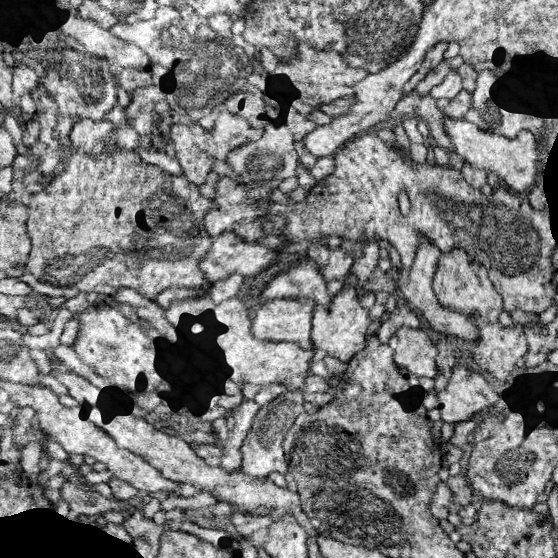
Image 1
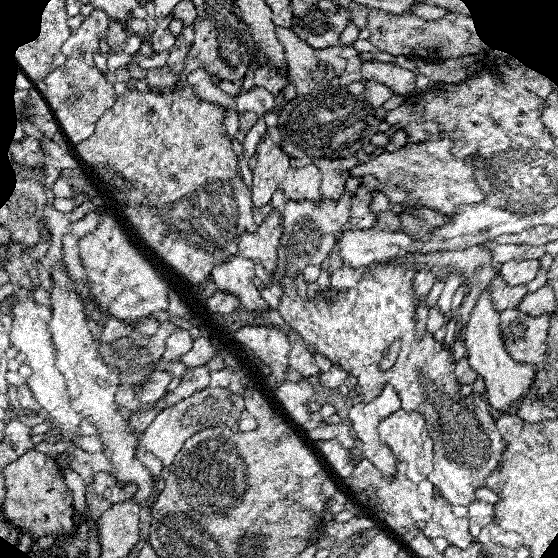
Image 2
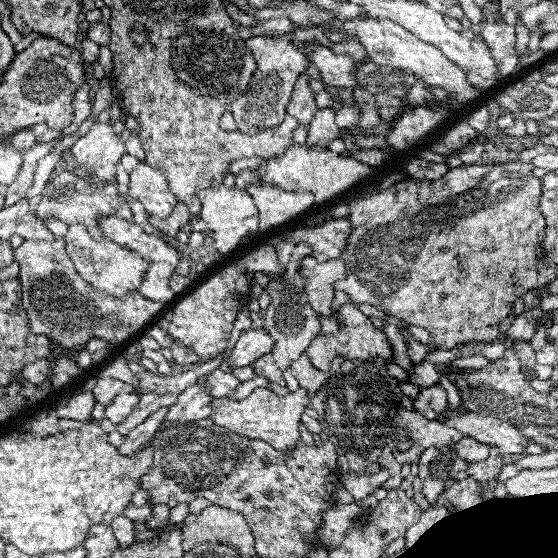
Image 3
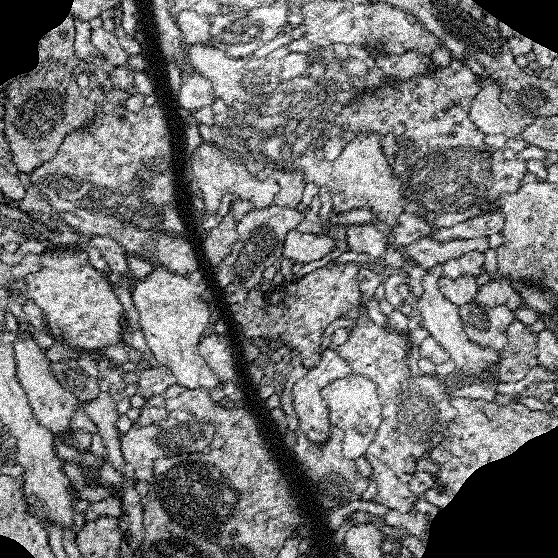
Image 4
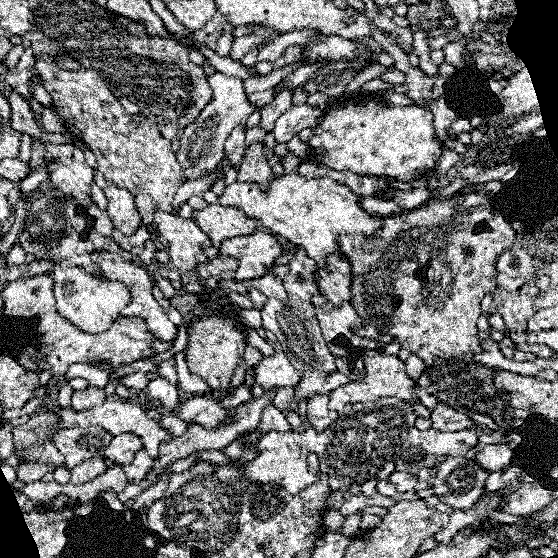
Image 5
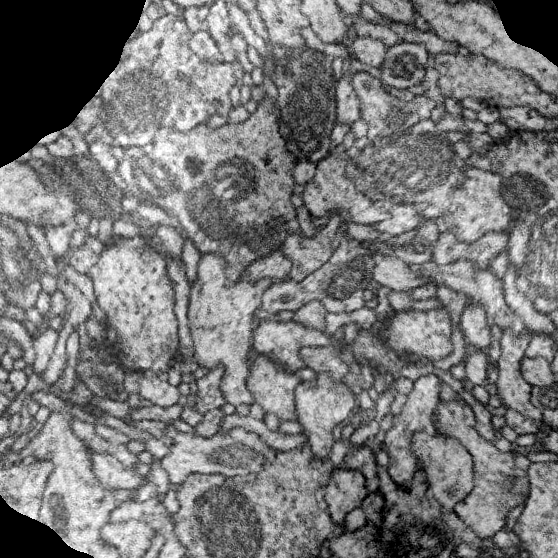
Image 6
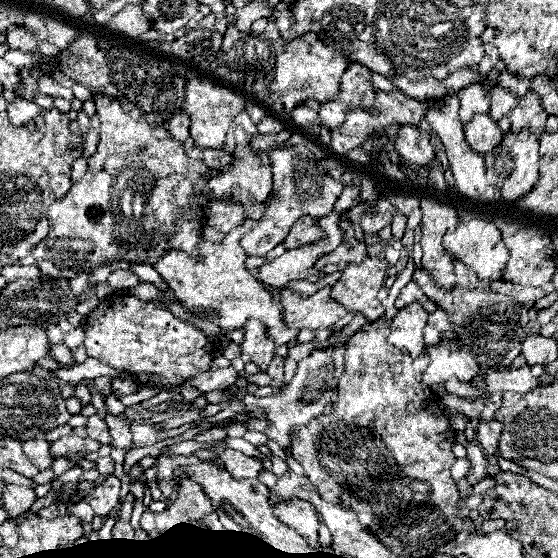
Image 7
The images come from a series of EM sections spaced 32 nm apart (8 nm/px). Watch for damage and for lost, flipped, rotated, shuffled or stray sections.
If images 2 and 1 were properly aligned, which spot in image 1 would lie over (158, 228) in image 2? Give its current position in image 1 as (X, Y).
(132, 265)

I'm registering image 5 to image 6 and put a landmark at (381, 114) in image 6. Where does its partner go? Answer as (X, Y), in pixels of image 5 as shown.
(425, 444)

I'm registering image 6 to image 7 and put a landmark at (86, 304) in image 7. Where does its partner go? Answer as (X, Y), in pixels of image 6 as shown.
(125, 226)

